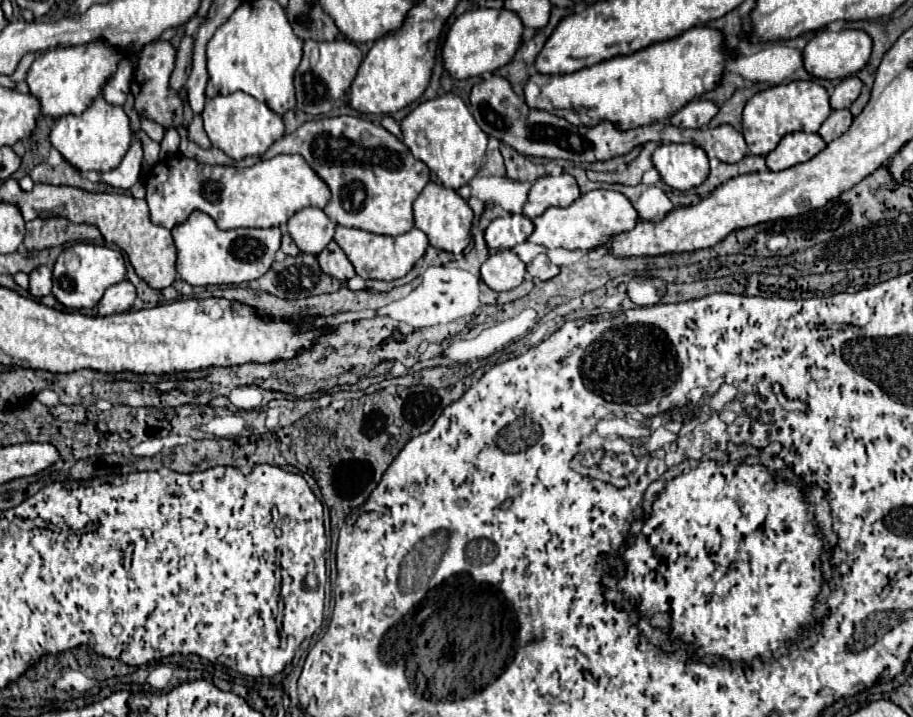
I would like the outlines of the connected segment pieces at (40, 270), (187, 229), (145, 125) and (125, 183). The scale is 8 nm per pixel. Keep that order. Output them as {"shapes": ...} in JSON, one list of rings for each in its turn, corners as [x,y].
{"shapes":[[[[41,265],[29,273],[29,293],[37,299],[51,293],[51,269]]],[[[193,211],[189,219],[173,229],[173,239],[177,247],[177,273],[183,281],[189,285],[235,285],[259,279],[271,269],[271,263],[275,261],[275,253],[281,249],[281,229],[269,227],[269,229],[231,229],[221,231],[217,229],[215,221],[201,211]]],[[[143,115],[143,119],[141,119],[141,129],[143,129],[143,131],[145,131],[153,141],[161,141],[163,135],[165,135],[165,129],[163,129],[159,123],[147,119],[145,115]]],[[[135,139],[127,155],[119,163],[119,167],[103,173],[101,181],[115,189],[131,189],[137,183],[137,173],[141,171],[141,163],[143,163],[143,145],[139,139]]]]}

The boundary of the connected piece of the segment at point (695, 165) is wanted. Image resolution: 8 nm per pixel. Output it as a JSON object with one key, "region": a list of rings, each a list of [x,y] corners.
{"region":[[[663,143],[653,153],[653,165],[661,179],[679,191],[701,185],[709,175],[709,159],[703,149],[685,143]]]}

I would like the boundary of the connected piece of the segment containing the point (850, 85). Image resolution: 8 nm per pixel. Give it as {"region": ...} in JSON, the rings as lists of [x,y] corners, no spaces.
{"region":[[[855,75],[843,79],[843,81],[835,87],[835,91],[833,91],[833,95],[831,95],[831,109],[845,109],[845,107],[849,107],[849,105],[859,97],[861,85],[863,85],[863,83],[861,83],[859,77],[855,77]]]}

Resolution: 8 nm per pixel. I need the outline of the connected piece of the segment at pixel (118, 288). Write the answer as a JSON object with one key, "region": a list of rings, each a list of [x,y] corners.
{"region":[[[125,279],[119,285],[111,285],[111,289],[107,289],[107,293],[101,297],[97,305],[99,315],[115,315],[115,313],[131,311],[135,297],[137,297],[137,291],[131,281]]]}

